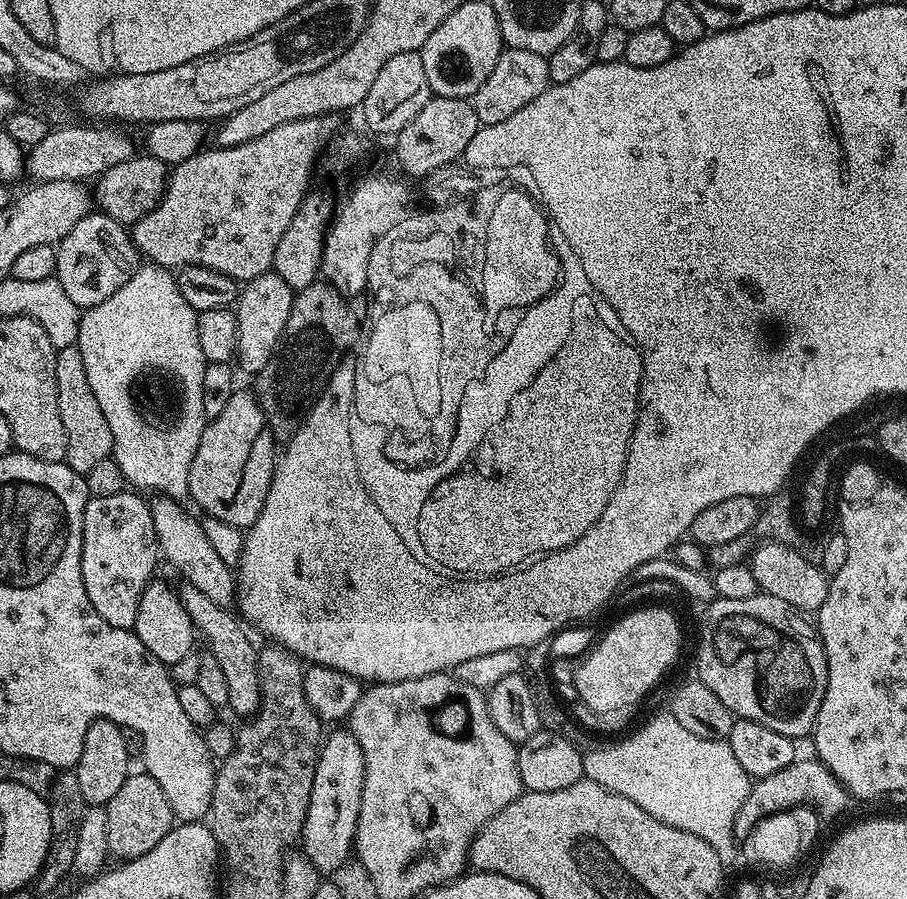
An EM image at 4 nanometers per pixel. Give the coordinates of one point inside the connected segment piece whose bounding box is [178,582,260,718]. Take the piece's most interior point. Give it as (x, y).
(228, 642)

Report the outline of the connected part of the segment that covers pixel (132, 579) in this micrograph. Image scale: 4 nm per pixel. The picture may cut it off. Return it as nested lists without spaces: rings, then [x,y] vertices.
[[[125,490],[112,495],[111,498],[91,497],[84,511],[84,529],[82,530],[82,582],[86,586],[86,594],[90,594],[90,602],[94,610],[98,610],[98,614],[102,614],[102,618],[106,618],[110,626],[129,630],[135,629],[138,602],[148,583],[157,575],[156,560],[161,559],[152,509],[149,501],[147,499],[144,501],[140,496],[143,495]]]

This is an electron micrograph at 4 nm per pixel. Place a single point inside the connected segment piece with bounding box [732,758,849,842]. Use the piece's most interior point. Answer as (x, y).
(810, 782)

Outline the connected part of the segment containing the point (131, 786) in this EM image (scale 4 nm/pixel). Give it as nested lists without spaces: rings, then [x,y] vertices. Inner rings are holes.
[[[143,770],[133,771],[126,782],[122,782],[118,794],[110,798],[104,813],[108,850],[120,862],[150,854],[150,850],[154,850],[154,846],[158,846],[158,842],[162,842],[162,838],[166,838],[166,834],[174,826],[170,802],[166,802],[162,786],[158,786],[158,782],[154,782],[154,778],[150,778],[150,774]]]

